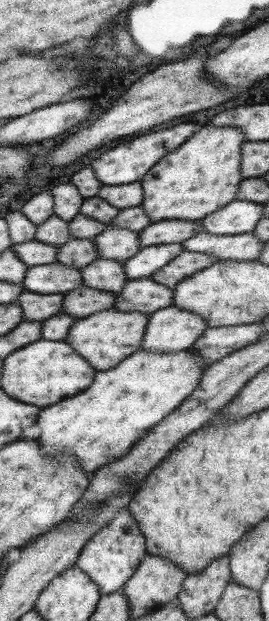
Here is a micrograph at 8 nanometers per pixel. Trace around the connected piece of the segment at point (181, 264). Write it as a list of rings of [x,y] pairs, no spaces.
[[[182,250],[164,267],[150,275],[149,278],[155,283],[173,290],[186,276],[192,275],[206,267],[210,267],[210,264],[214,263],[214,261],[218,261],[214,255]]]

